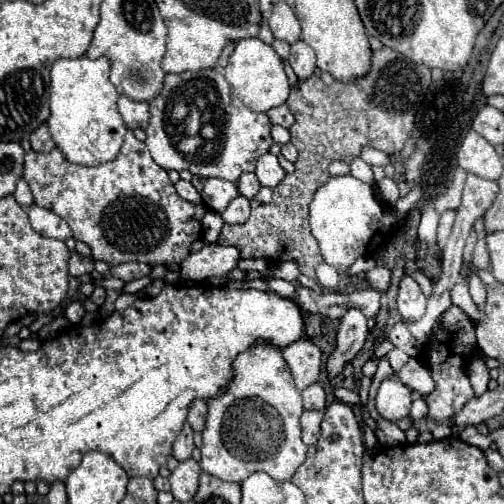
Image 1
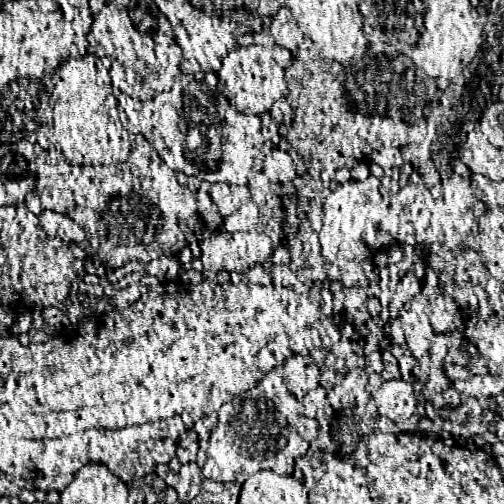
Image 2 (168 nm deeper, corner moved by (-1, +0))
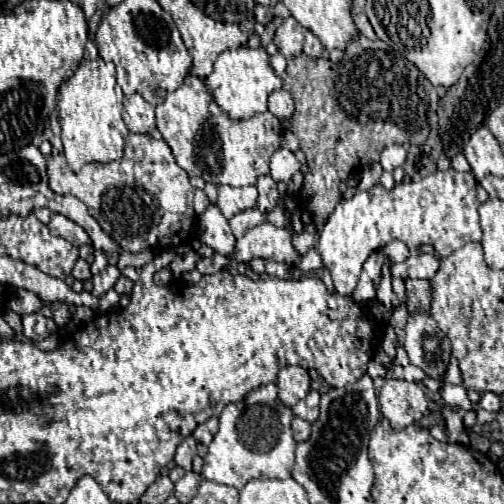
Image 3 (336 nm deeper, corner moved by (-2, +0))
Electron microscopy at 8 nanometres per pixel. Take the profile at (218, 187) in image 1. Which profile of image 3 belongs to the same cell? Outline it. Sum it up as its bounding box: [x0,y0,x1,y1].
[216,185,258,219]

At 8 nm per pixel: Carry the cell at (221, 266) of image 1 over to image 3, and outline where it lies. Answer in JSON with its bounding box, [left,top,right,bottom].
[228,223,300,265]

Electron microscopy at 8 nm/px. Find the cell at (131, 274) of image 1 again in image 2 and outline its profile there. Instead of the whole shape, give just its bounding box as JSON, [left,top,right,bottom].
[145,255,181,279]

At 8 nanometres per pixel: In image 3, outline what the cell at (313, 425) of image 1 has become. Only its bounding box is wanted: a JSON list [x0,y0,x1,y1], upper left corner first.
[292,417,312,441]

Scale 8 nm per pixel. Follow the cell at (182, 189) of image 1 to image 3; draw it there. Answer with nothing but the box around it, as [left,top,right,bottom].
[198,205,234,255]

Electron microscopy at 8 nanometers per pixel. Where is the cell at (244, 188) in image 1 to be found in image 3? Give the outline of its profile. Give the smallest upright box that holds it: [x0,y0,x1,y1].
[258,175,278,213]

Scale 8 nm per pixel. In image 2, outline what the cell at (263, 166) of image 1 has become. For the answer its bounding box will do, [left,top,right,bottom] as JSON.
[263,147,295,183]

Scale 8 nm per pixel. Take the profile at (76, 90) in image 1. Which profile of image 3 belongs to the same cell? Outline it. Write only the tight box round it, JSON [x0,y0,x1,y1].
[58,59,128,171]

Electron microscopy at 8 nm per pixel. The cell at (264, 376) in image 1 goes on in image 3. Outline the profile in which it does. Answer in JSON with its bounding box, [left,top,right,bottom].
[202,383,296,489]

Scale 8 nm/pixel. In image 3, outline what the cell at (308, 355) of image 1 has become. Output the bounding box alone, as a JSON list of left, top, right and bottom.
[276,367,310,407]

